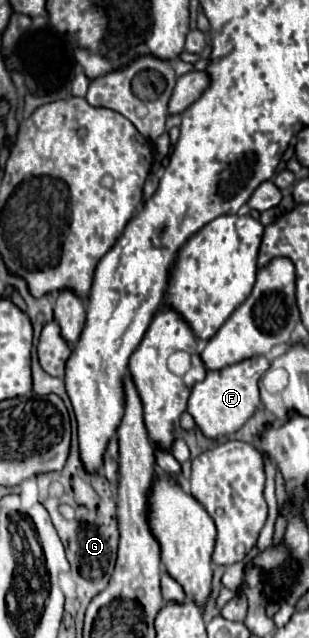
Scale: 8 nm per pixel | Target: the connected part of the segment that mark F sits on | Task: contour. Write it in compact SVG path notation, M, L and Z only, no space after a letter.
M250 357L220 371L208 371L206 379L192 387L188 399L188 413L194 417L196 427L204 433L204 437L218 439L224 435L232 435L254 415L256 407L260 405L258 379L268 367L270 361L266 357Z

